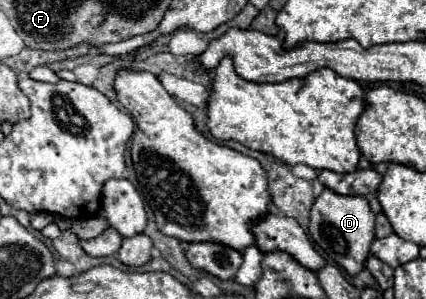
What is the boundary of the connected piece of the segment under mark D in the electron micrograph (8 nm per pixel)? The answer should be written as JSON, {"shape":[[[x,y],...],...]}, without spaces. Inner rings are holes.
{"shape":[[[324,189],[310,211],[310,235],[330,259],[354,277],[364,269],[364,263],[370,257],[370,245],[374,241],[374,213],[370,211],[366,197],[344,197]]]}

